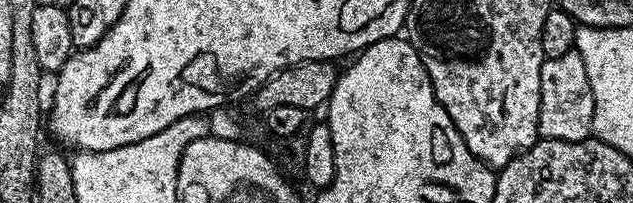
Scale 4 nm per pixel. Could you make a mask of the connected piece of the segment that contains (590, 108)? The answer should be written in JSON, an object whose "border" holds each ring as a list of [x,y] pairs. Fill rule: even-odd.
{"border":[[[577,51],[559,57],[547,57],[540,67],[540,119],[538,135],[542,139],[585,141],[594,131],[594,100],[584,71],[584,59]]]}

